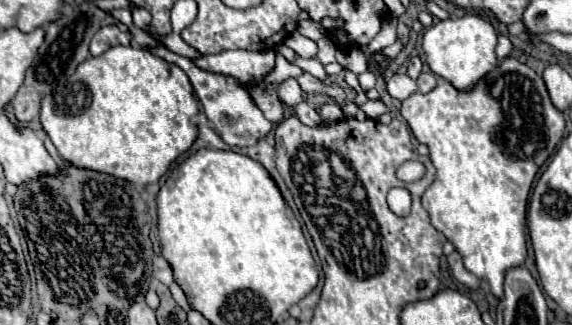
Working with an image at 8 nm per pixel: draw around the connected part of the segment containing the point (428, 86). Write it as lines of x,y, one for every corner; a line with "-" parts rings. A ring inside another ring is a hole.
421,73
417,79
417,87
421,93
429,93
431,89
435,89
437,85
437,77
433,73

